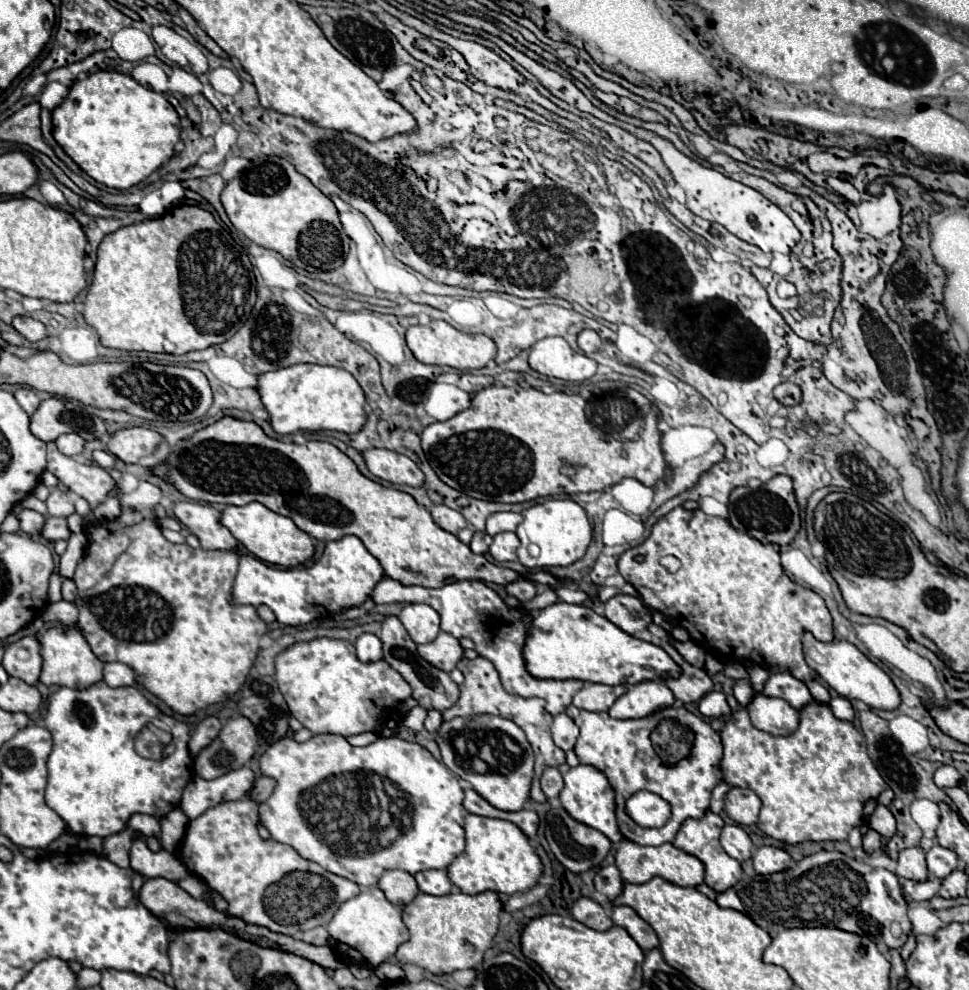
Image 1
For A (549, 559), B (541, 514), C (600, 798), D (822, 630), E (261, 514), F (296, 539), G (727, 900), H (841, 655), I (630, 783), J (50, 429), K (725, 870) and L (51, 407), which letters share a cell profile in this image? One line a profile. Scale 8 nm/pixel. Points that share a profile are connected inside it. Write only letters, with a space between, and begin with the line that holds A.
A B
C
D
E F
G
H
I
J L
K

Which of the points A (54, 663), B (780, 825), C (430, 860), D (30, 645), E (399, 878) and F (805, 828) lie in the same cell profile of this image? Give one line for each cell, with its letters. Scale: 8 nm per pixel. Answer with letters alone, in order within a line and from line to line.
A
B F
C
D
E

